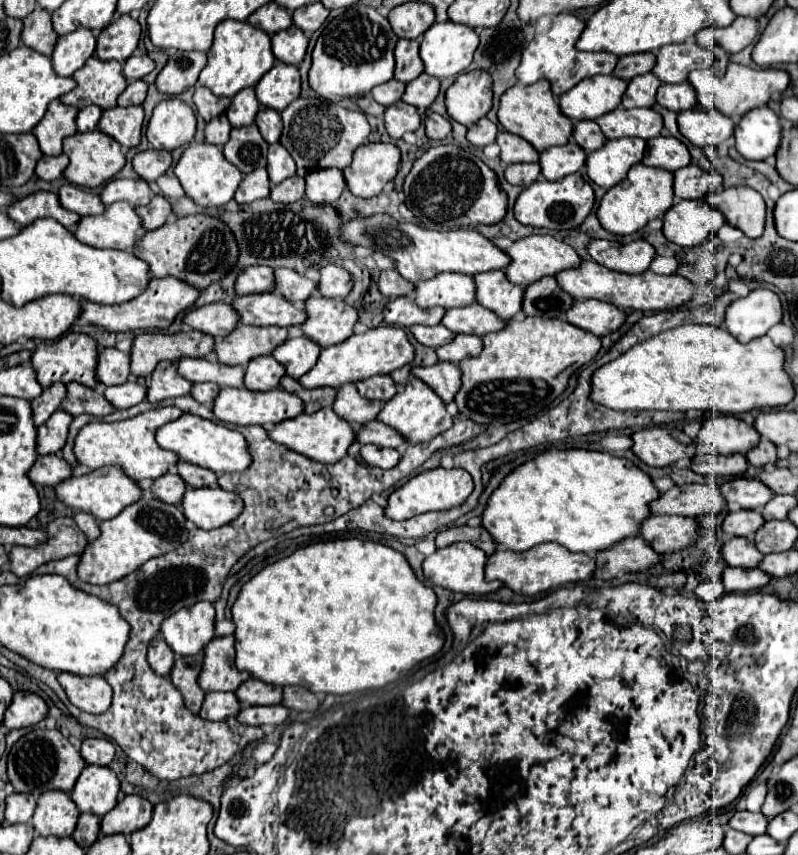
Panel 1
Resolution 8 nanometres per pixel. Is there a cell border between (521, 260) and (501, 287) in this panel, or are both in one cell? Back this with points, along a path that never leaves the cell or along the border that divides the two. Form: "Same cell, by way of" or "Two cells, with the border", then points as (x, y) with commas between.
Two cells, with the border (504, 270), (505, 276), (512, 283), (515, 283), (516, 285), (525, 288)

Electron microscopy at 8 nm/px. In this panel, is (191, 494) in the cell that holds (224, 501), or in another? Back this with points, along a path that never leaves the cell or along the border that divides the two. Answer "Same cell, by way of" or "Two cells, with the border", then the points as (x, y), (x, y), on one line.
Same cell, by way of (222, 506)

